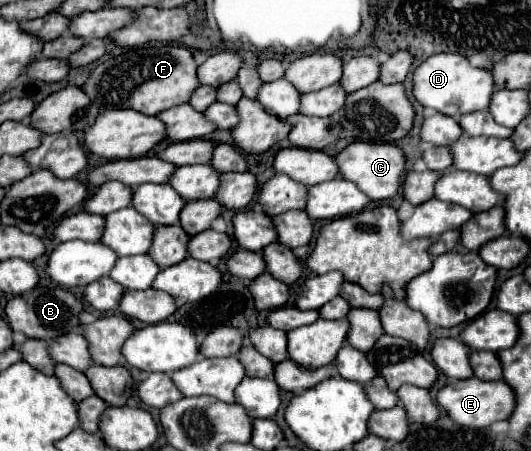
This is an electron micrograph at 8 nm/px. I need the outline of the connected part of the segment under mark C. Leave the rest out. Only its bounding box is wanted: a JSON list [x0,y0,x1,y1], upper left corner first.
[334,142,404,200]

